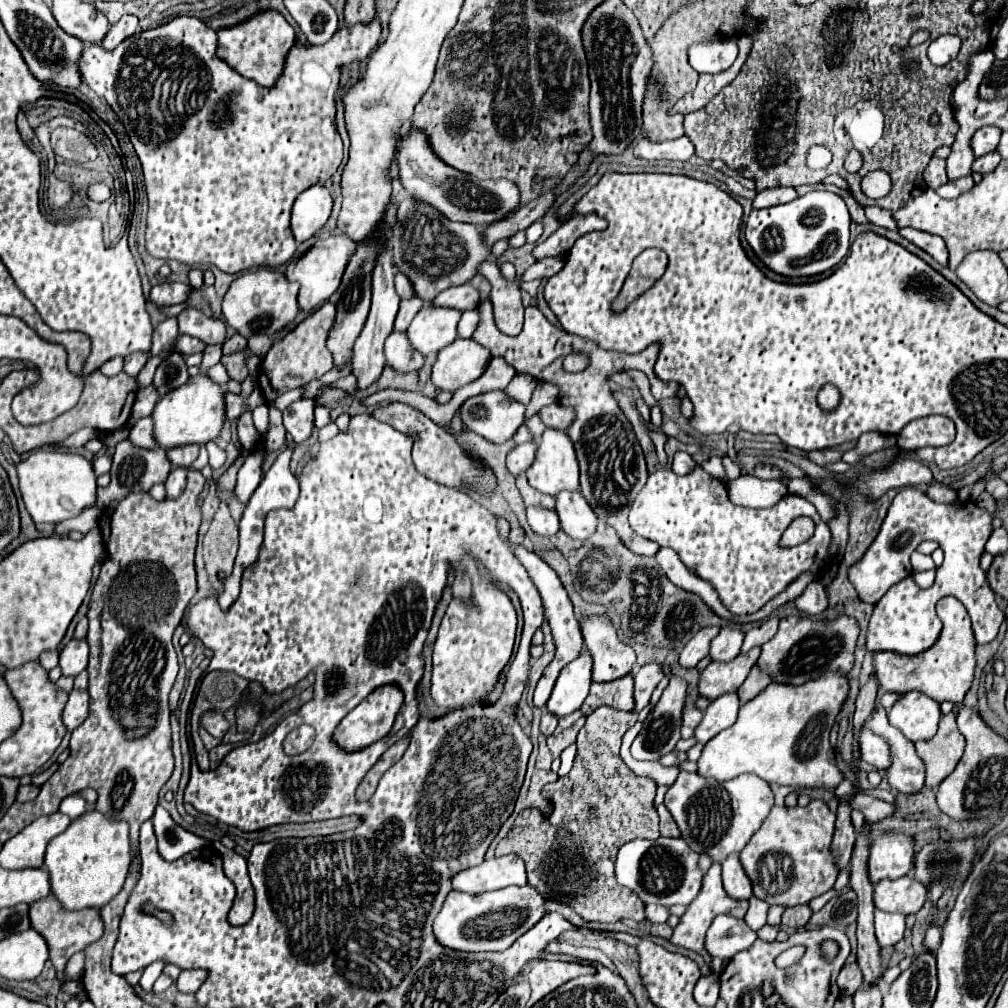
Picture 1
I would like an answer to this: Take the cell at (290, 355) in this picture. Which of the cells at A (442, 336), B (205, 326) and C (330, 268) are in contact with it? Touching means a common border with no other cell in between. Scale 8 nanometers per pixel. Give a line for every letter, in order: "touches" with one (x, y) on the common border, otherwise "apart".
A: apart
B: apart
C: touches (317, 308)

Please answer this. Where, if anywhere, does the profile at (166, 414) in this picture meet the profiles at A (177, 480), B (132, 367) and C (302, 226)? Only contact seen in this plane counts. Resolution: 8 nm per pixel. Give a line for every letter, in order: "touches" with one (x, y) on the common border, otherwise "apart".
A: apart
B: apart
C: apart

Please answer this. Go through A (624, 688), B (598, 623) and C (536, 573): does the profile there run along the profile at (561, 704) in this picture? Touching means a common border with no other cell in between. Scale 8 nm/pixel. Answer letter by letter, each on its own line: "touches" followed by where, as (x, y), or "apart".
A: touches (587, 696)
B: touches (591, 661)
C: touches (558, 677)

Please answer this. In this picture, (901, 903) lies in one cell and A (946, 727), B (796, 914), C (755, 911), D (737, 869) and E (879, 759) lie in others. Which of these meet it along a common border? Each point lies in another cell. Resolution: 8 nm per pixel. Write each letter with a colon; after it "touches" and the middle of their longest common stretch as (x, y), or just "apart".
A: apart
B: apart
C: apart
D: apart
E: apart

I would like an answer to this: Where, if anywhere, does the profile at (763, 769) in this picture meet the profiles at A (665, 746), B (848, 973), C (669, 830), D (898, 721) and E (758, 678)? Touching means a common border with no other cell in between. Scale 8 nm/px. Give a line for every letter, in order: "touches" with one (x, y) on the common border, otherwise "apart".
A: apart
B: apart
C: apart
D: apart
E: touches (756, 695)

